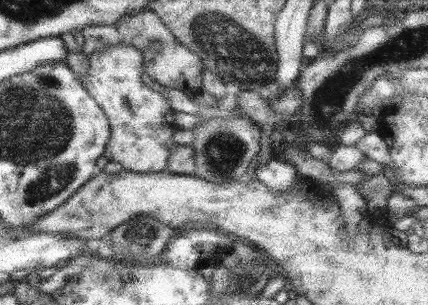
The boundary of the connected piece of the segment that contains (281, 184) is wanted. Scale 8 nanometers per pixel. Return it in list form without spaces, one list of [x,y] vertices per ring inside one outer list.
[[[271,159],[262,166],[257,166],[253,172],[253,179],[267,186],[276,194],[286,194],[292,190],[297,174],[293,167],[284,161]]]

